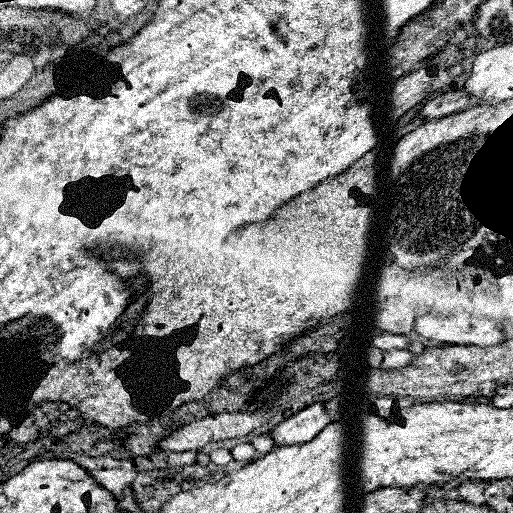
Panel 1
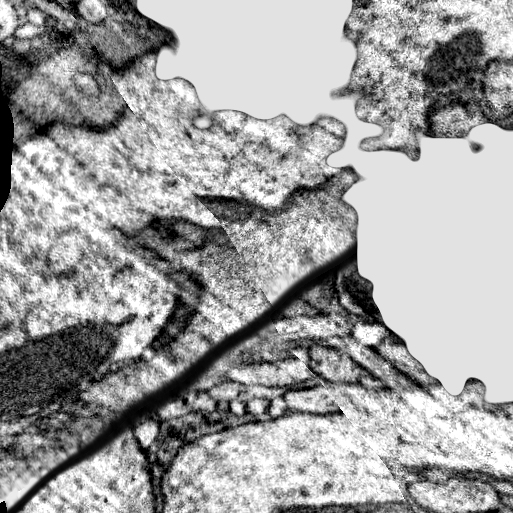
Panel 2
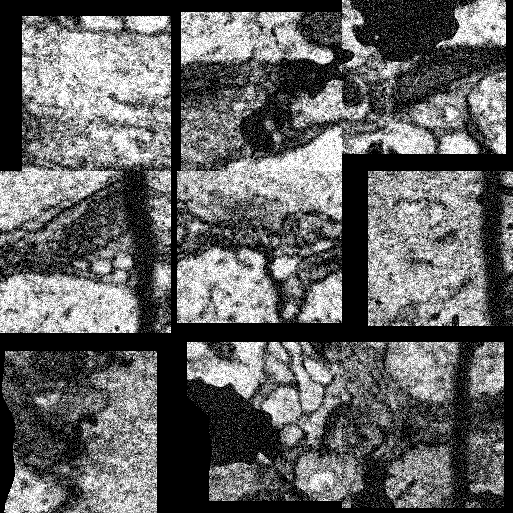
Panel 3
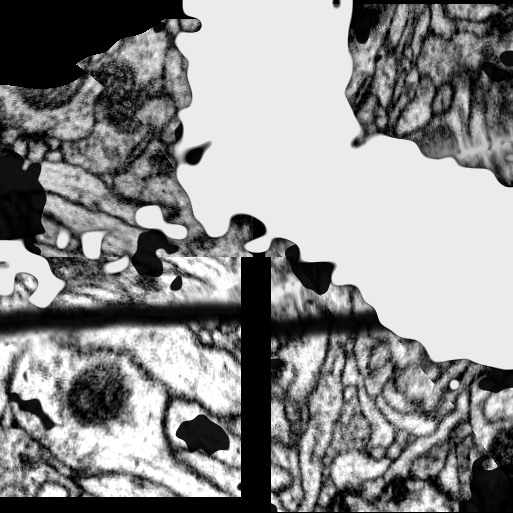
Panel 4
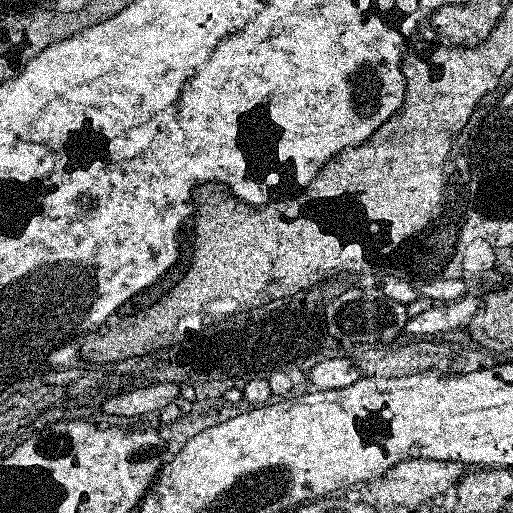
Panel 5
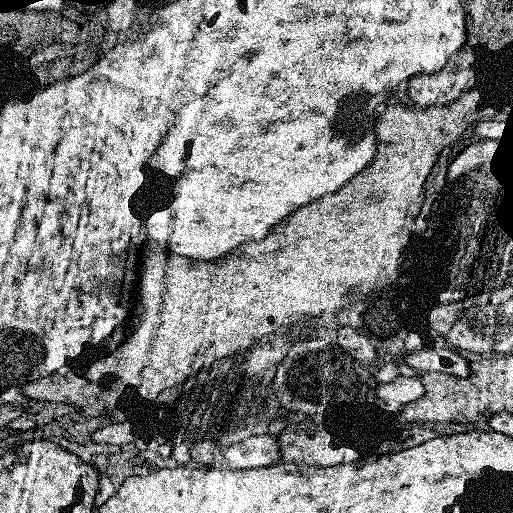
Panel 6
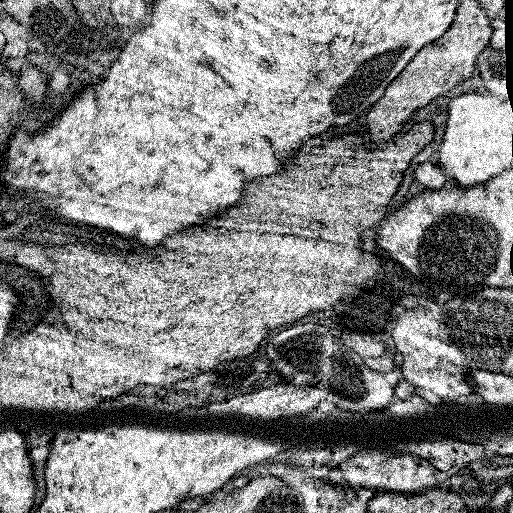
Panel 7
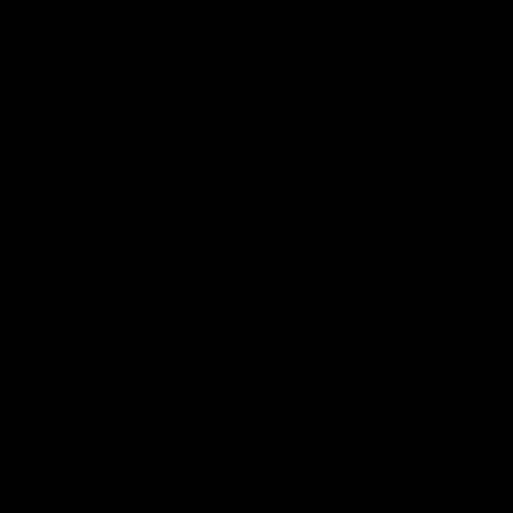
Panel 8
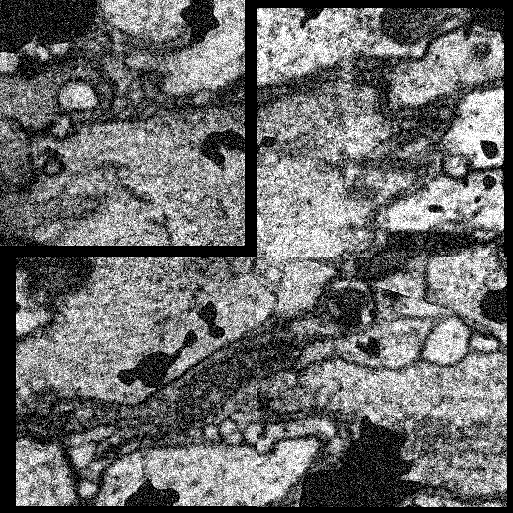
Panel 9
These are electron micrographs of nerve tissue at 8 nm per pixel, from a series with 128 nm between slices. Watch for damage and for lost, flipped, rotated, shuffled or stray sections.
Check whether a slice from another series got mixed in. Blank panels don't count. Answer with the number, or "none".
4

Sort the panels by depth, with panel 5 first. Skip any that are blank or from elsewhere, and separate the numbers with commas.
5, 6, 1, 2, 7, 9, 3

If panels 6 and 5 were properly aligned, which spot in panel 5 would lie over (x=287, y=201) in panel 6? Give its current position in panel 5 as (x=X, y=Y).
(x=316, y=145)

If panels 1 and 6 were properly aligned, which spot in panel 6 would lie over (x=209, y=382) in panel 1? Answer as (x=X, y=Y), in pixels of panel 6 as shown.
(x=164, y=390)

